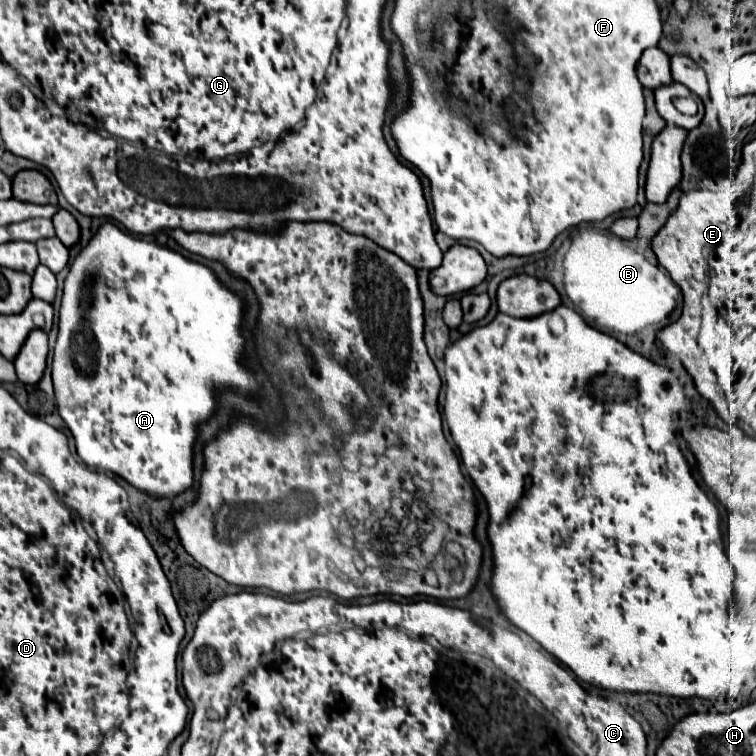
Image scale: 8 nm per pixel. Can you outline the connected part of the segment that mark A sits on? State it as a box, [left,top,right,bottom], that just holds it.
[52,222,258,498]

